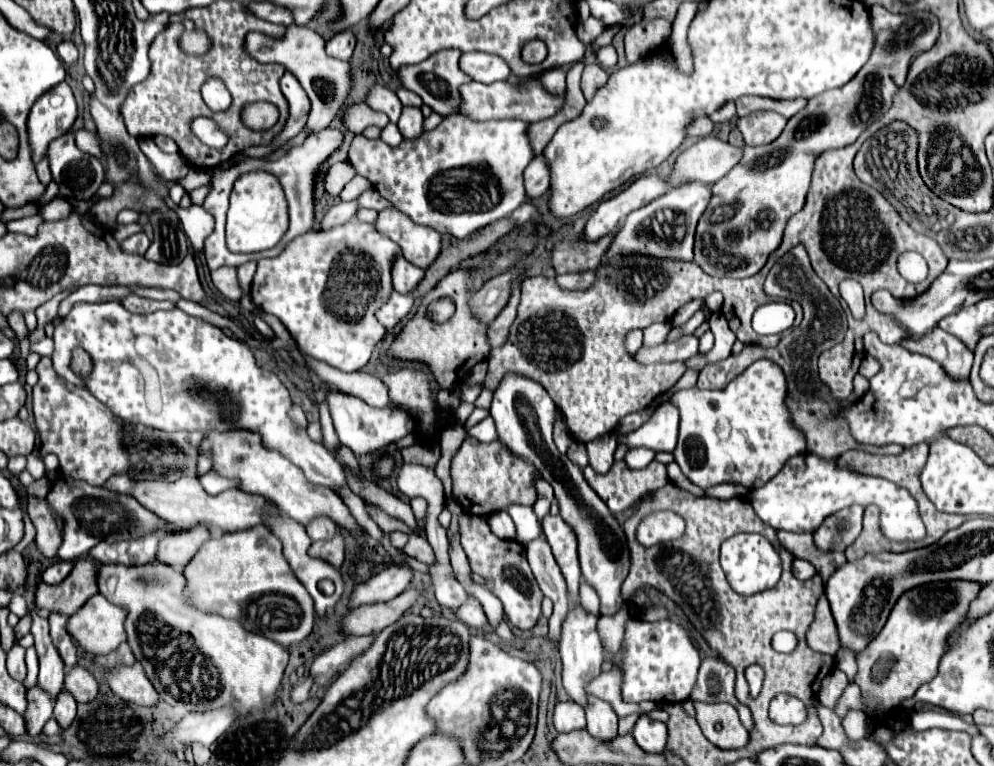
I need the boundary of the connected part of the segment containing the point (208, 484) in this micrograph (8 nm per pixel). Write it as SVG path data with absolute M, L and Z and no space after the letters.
M206 473L206 475L202 475L200 477L200 483L202 483L202 487L210 493L210 495L218 495L220 491L226 491L226 489L232 489L232 487L236 487L238 483L236 481L232 481L232 479L224 479L224 477L218 477L216 473Z

